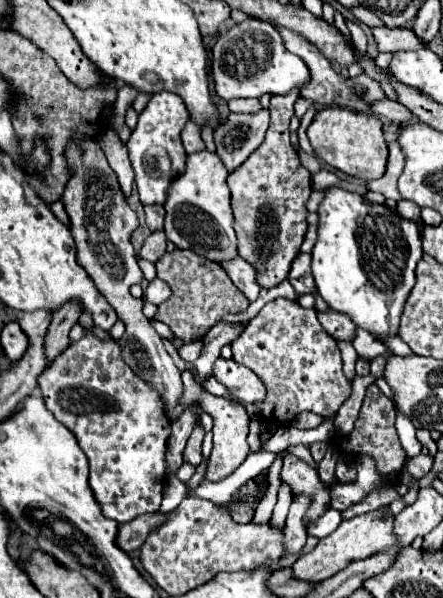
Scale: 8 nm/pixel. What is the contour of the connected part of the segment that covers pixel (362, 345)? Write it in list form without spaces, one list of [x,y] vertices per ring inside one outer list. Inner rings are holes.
[[[356,327],[356,331],[354,331],[352,347],[356,349],[358,355],[362,355],[366,359],[374,359],[380,353],[388,351],[380,341],[376,341],[376,337],[368,337],[368,331],[366,329],[360,329],[360,327]]]

